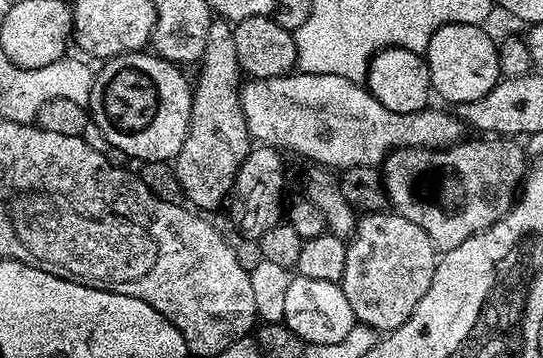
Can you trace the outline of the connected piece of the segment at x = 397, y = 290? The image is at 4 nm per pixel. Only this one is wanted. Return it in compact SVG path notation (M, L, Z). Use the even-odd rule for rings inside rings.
M396 212L362 213L357 221L357 231L347 244L347 268L343 268L339 285L360 325L370 326L378 332L397 330L411 316L419 300L423 300L427 288L431 288L438 261L439 252L431 244L431 236L427 236L419 224Z

